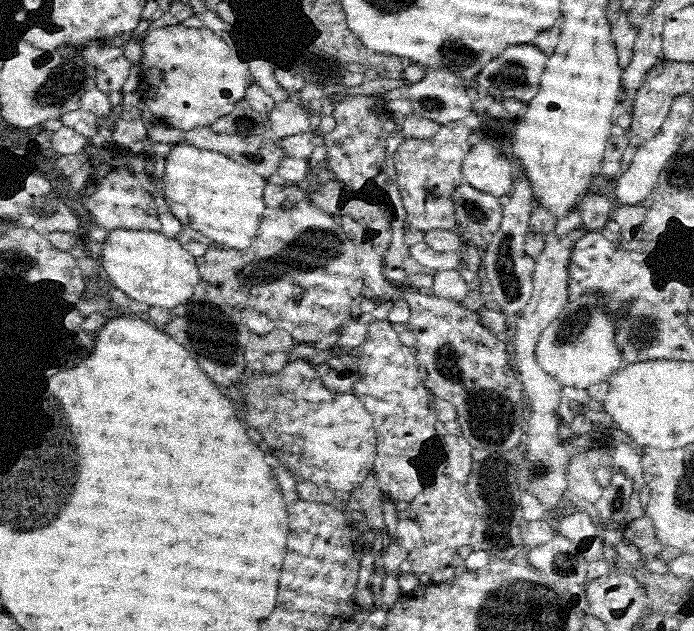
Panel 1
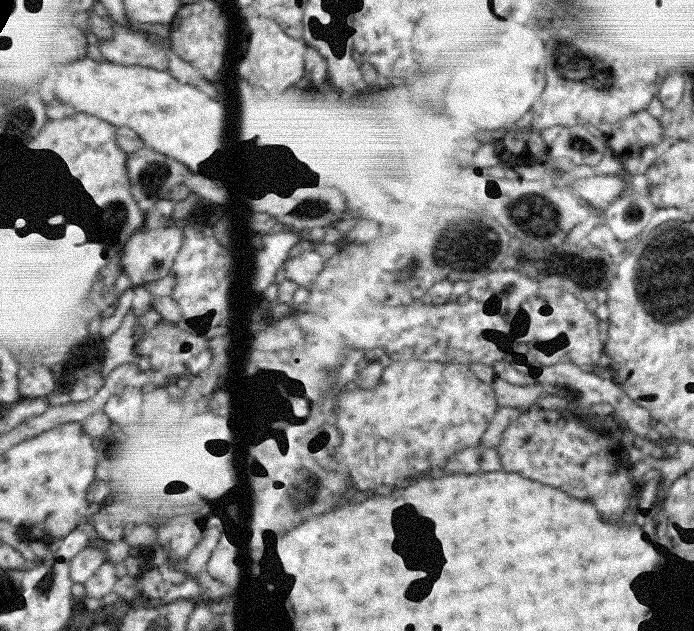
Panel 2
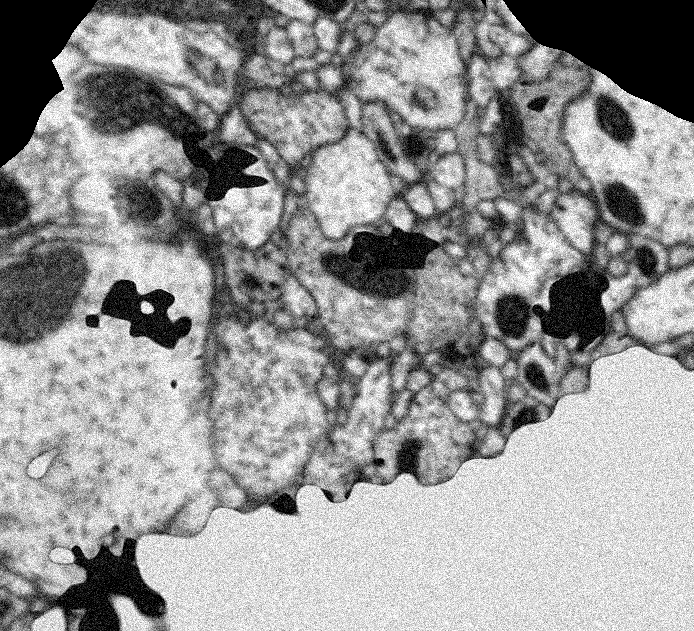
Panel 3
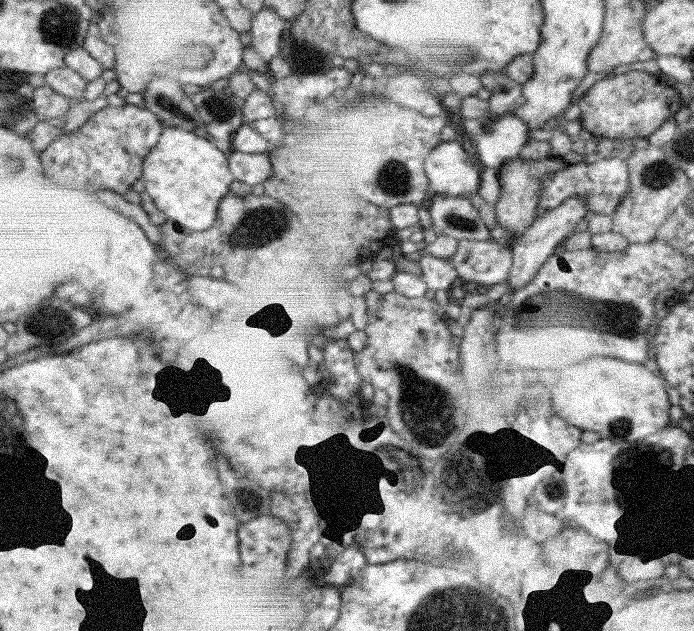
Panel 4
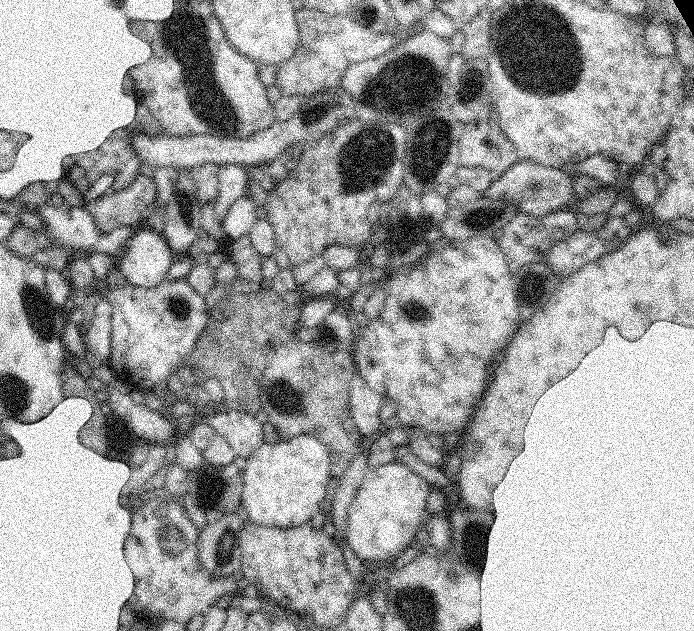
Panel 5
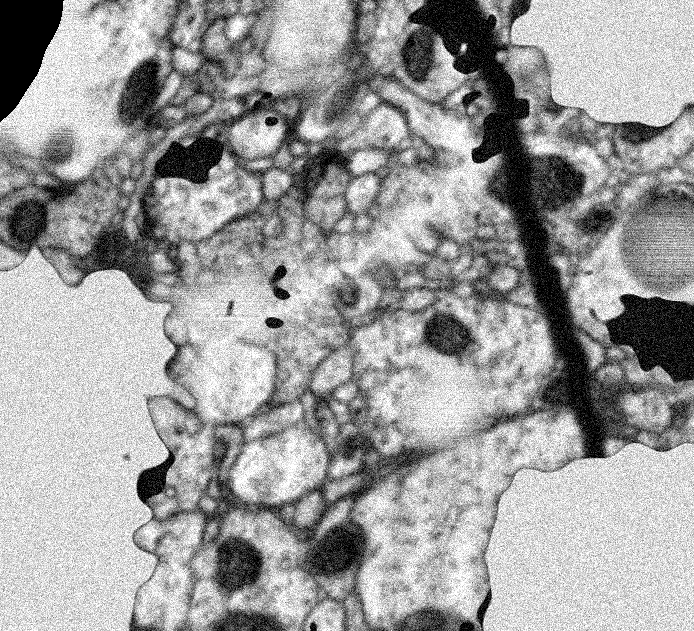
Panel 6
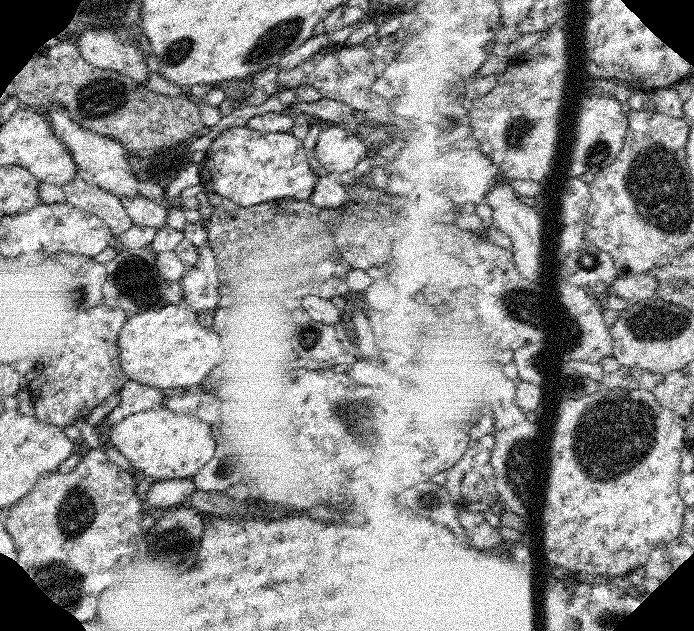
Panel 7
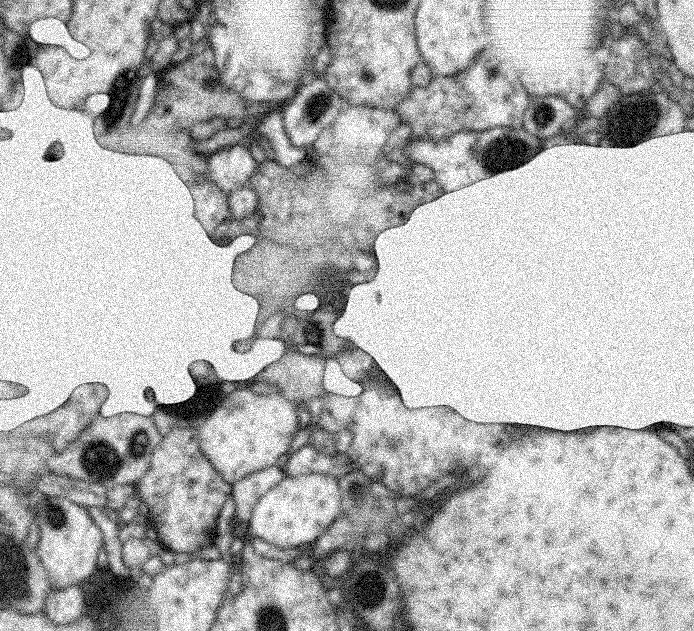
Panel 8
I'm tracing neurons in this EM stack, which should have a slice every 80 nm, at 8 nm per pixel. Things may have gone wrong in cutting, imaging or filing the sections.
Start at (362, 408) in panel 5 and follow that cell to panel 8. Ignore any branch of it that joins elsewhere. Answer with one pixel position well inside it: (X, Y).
(338, 411)

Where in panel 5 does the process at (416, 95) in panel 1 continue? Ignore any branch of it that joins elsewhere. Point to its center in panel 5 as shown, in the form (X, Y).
(98, 339)

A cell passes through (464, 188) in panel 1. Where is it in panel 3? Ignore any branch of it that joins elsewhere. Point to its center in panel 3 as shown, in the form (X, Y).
(539, 374)

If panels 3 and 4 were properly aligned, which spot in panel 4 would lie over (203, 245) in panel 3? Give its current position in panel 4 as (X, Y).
(118, 311)

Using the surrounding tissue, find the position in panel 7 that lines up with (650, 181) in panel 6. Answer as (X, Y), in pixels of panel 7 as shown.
(624, 378)

